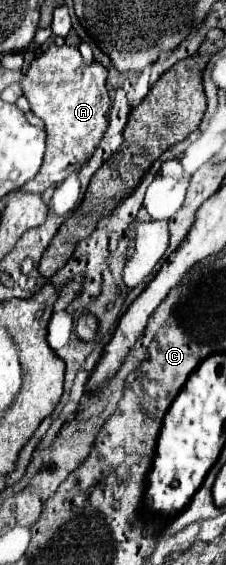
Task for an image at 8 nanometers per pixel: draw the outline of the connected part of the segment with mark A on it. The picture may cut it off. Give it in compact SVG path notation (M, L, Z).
M52 43L48 47L48 51L44 51L38 59L32 61L28 73L22 79L22 89L24 89L24 95L30 103L30 107L32 107L32 113L38 115L46 123L48 139L46 139L44 163L40 167L38 175L34 179L30 179L22 189L32 191L32 193L44 193L50 185L64 181L68 173L72 173L76 167L82 167L90 159L90 155L98 147L98 143L100 143L100 139L102 139L102 135L108 127L106 113L108 113L108 107L110 107L110 97L108 97L108 91L106 91L106 85L104 85L106 75L108 75L108 71L96 61L92 65L84 65L80 51L76 47L70 47L70 45L56 47Z

